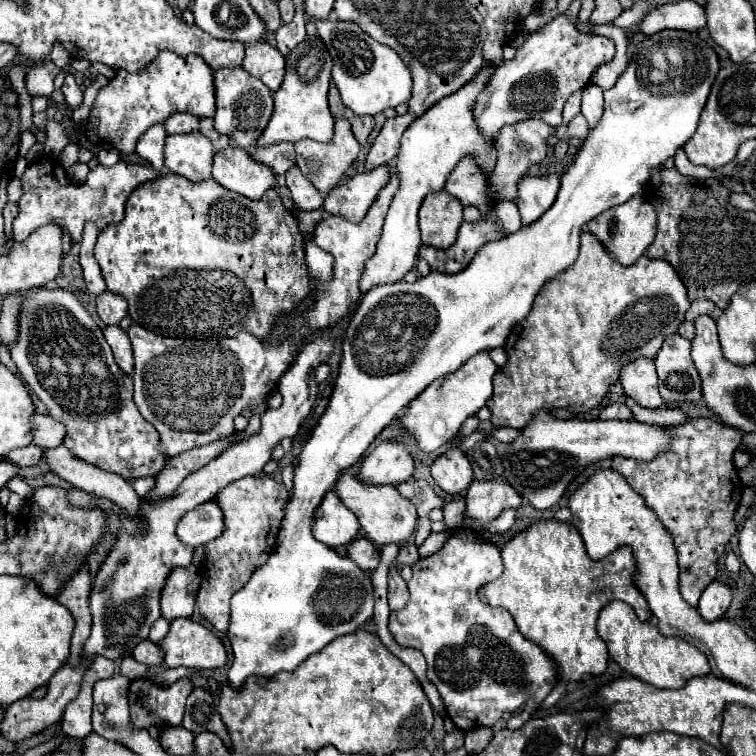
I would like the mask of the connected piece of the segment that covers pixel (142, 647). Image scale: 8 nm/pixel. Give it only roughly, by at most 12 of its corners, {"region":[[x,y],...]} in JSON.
{"region":[[142,641],[132,657],[144,665],[160,665],[164,651]]}

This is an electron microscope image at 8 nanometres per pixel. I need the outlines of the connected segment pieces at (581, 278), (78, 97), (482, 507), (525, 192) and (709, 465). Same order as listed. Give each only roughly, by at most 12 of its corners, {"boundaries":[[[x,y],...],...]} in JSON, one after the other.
{"boundaries":[[[592,233],[514,325],[494,427],[600,405],[690,301]],[[66,75],[62,93],[70,109],[82,105],[82,89],[72,75]],[[474,481],[466,517],[488,525],[522,499],[506,481]],[[560,175],[518,181],[522,223],[540,219],[556,201]],[[710,417],[614,457],[672,533],[696,607],[736,533],[742,431]]]}

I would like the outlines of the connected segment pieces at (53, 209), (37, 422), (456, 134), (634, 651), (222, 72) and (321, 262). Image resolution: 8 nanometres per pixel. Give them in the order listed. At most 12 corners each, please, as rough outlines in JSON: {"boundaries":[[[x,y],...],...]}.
{"boundaries":[[[40,159],[22,177],[14,241],[60,219],[72,241],[124,219],[152,167],[98,163],[84,183]],[[48,415],[32,417],[34,445],[54,449],[66,427]],[[484,81],[444,97],[402,137],[400,189],[360,299],[418,259],[418,209],[472,153],[492,173],[496,149],[472,117]],[[608,603],[598,635],[630,675],[680,689],[710,673],[706,655],[664,637],[626,603]],[[242,67],[218,69],[214,129],[242,149],[272,115],[272,91]],[[308,241],[306,265],[310,277],[332,277],[332,255]]]}

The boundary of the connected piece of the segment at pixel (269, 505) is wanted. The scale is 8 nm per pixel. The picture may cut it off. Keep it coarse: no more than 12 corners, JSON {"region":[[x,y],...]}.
{"region":[[224,487],[224,533],[204,545],[200,613],[228,631],[230,597],[266,563],[288,491]]}

